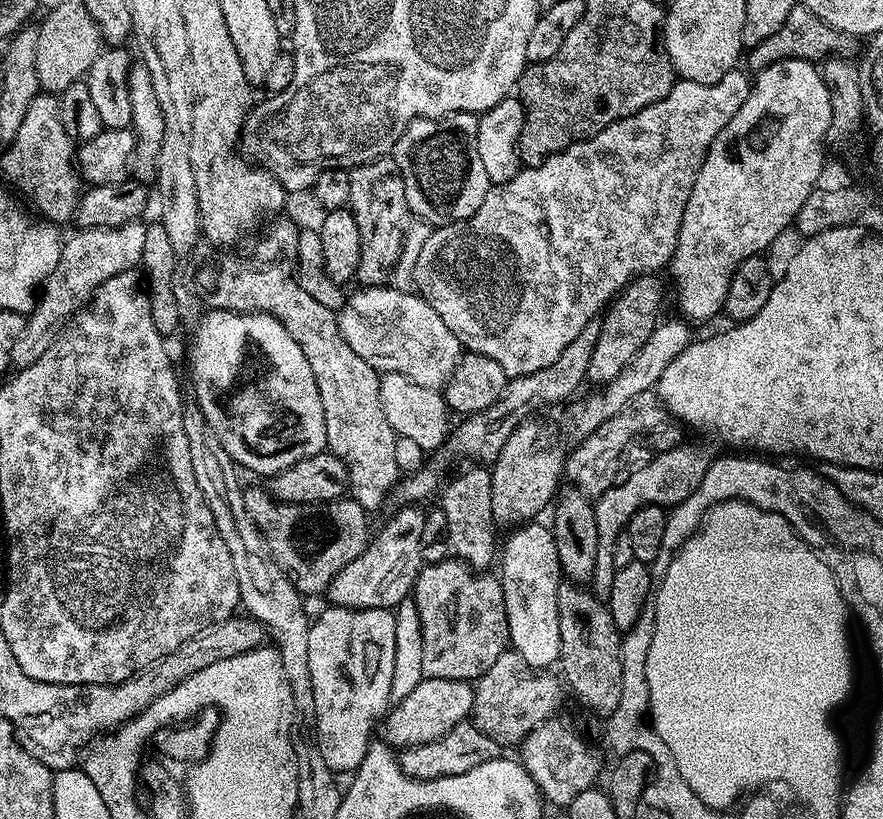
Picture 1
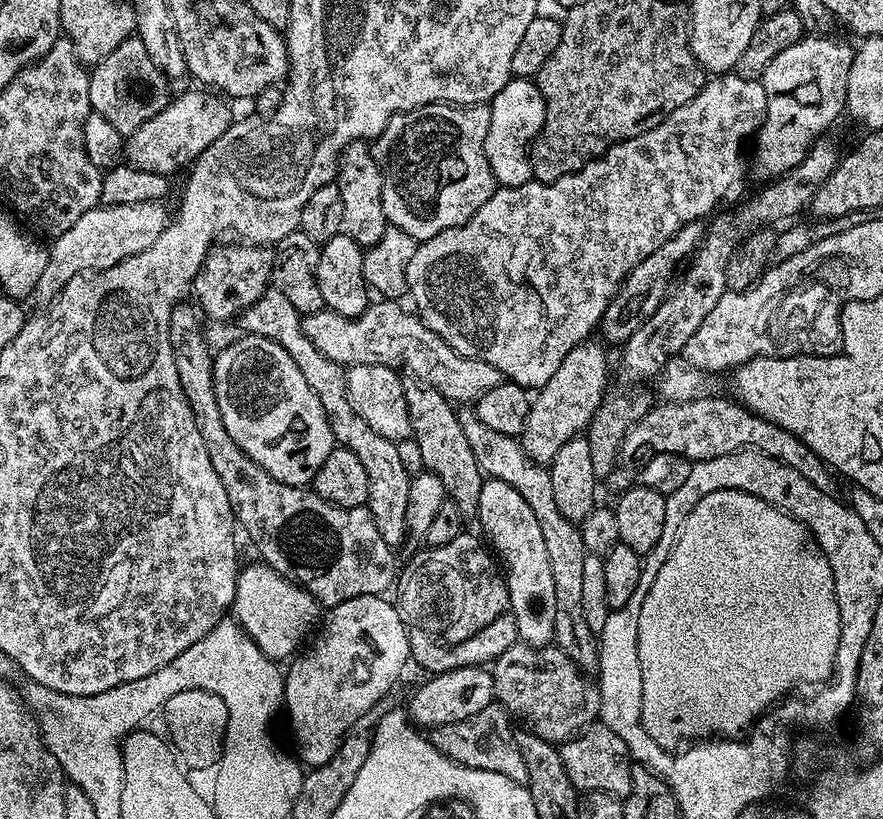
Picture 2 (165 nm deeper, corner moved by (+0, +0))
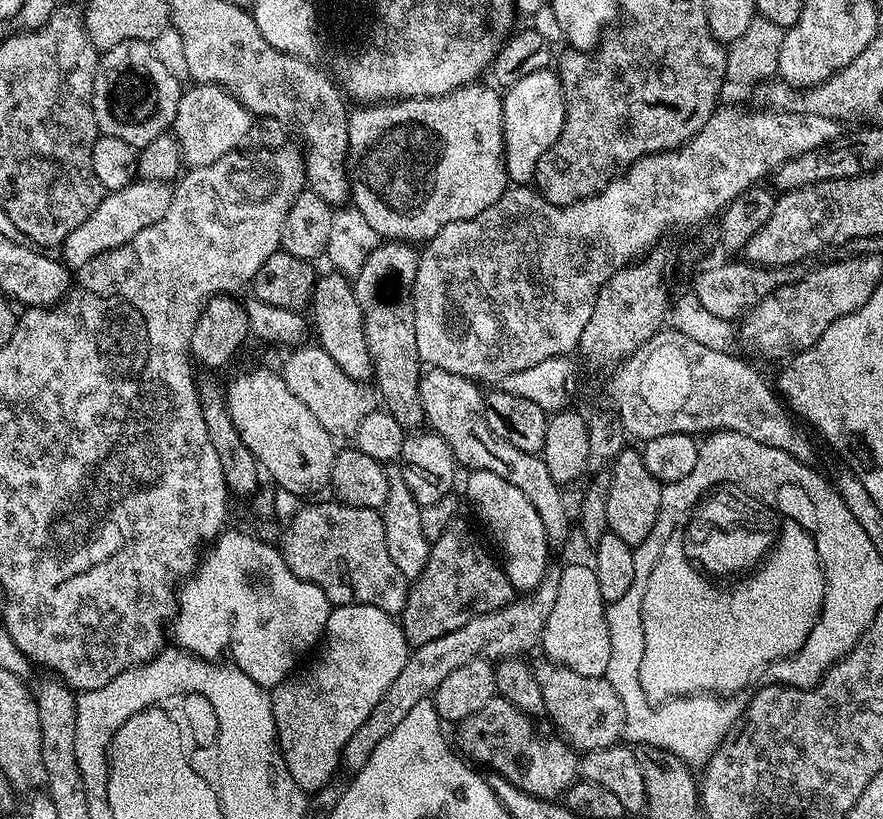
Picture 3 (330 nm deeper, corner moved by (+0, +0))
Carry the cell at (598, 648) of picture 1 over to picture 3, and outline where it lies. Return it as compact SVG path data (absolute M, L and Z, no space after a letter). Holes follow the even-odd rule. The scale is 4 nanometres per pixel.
M441 368L425 371L420 378L420 401L427 427L442 437L446 446L450 446L452 456L461 469L498 474L498 478L506 478L510 486L518 486L518 490L526 494L530 506L538 510L538 518L542 518L542 530L546 530L549 545L566 543L572 524L568 521L568 508L560 493L563 492L561 485L550 478L543 455L518 450L518 446L496 431L486 411L485 393L480 393L480 388L477 381Z

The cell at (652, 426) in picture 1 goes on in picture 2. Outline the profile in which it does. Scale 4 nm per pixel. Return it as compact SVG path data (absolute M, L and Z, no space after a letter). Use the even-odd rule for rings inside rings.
M705 394L699 400L687 400L681 404L657 403L625 434L619 452L631 455L635 447L645 442L652 445L653 453L683 458L689 462L722 458L722 454L734 454L745 450L761 452L770 458L778 458L778 462L798 470L798 474L802 474L806 482L814 482L818 490L833 491L833 469L829 468L818 454L810 451L806 442L790 434L790 430L782 430L782 426L754 414L743 404L732 400L727 400L724 396Z

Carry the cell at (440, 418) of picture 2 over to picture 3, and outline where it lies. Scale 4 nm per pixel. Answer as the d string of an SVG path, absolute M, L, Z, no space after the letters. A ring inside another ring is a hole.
M408 242L383 243L354 278L366 330L366 346L372 359L375 391L382 397L383 407L406 430L419 429L425 423L420 401L422 361L418 354L412 301L418 252L412 248L415 247Z

